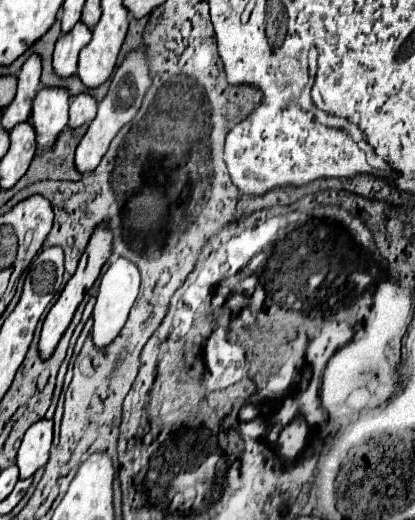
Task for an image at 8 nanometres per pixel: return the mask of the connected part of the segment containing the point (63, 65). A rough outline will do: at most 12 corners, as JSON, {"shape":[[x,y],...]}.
{"shape":[[78,22],[58,38],[54,70],[76,74],[78,52],[90,42],[92,30]]}

